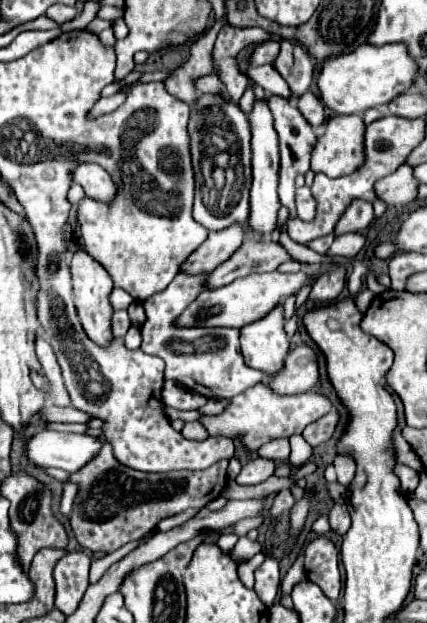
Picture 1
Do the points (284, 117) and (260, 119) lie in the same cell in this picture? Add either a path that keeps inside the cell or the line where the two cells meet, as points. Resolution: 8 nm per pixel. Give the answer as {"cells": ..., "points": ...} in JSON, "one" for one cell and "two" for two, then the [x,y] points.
{"cells":"two","points":[[268,98],[267,103],[274,119],[274,128],[278,135],[280,149],[280,169],[278,178],[279,198]]}

